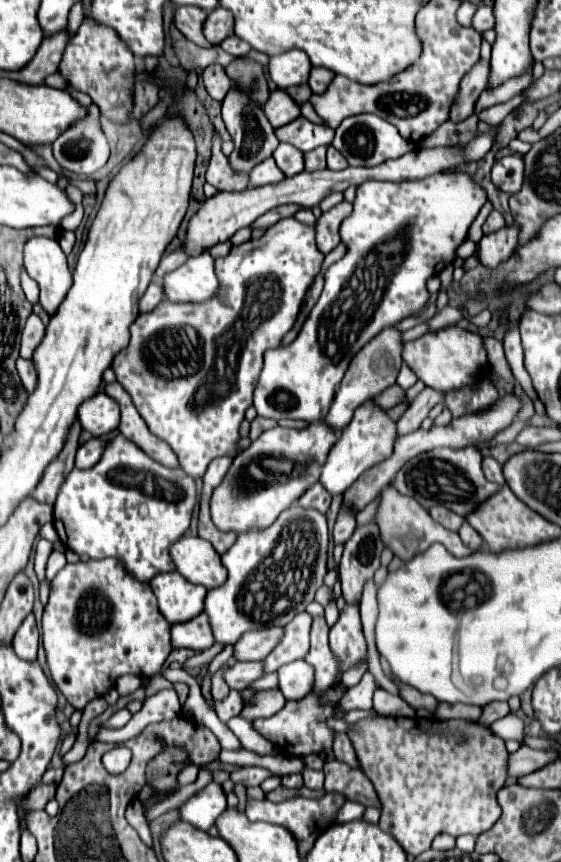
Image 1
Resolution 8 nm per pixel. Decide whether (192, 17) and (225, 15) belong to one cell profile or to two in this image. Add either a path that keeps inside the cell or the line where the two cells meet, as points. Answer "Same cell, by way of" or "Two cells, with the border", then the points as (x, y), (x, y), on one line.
Two cells, with the border (208, 13), (207, 21), (204, 23), (203, 26), (203, 32), (205, 38), (211, 44), (214, 45)

